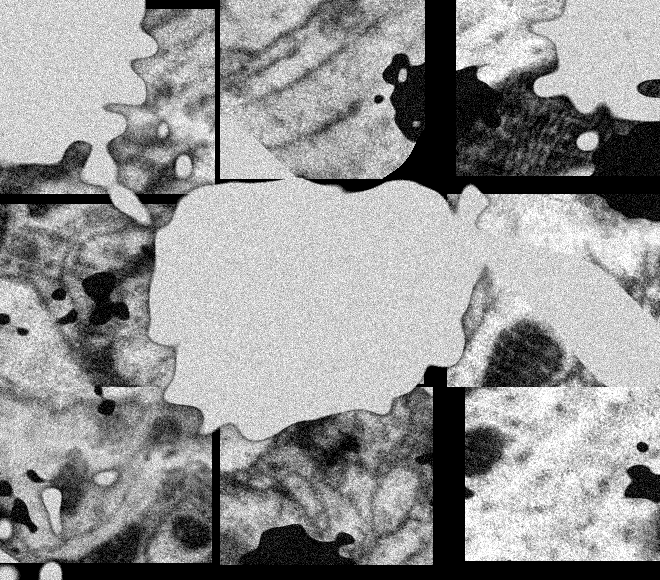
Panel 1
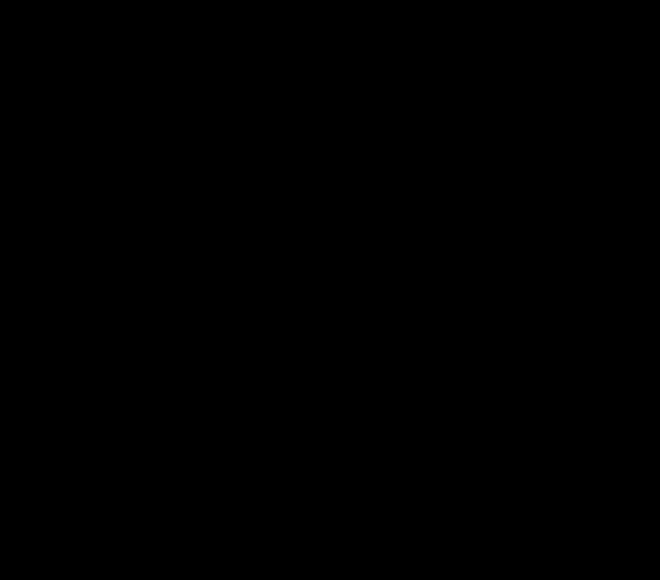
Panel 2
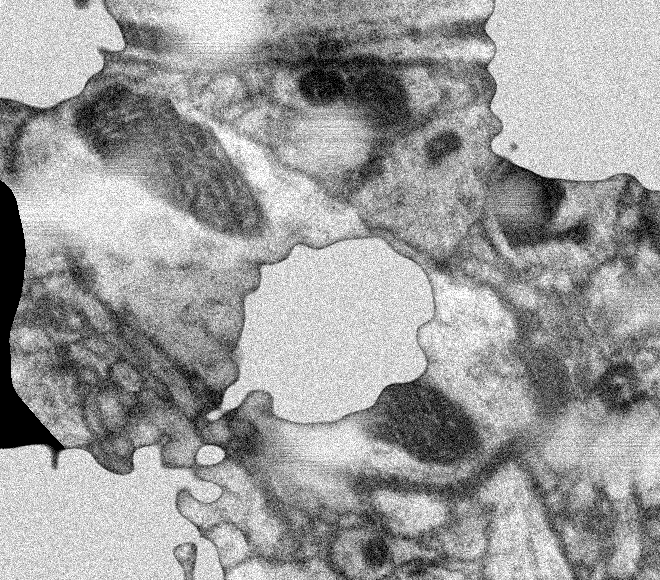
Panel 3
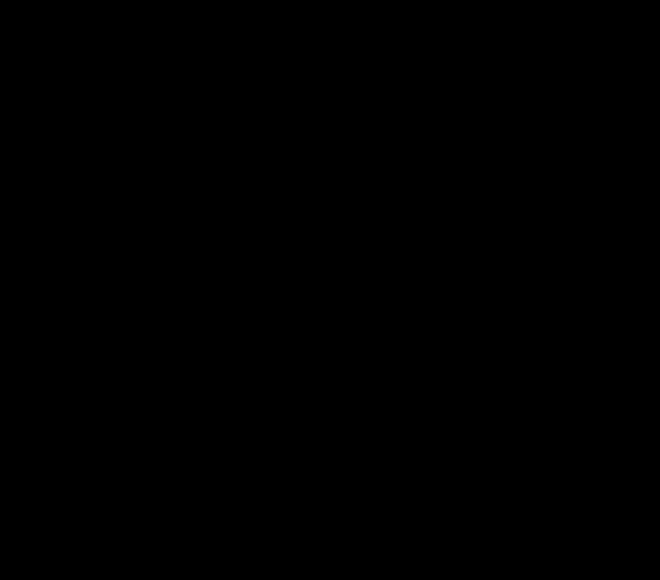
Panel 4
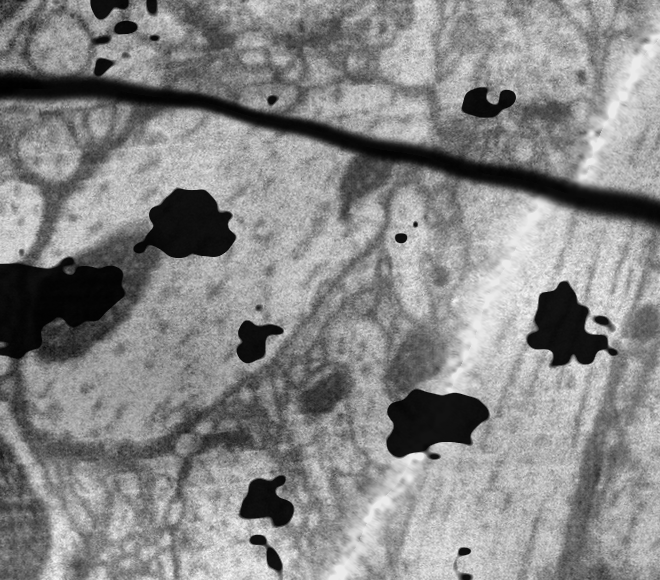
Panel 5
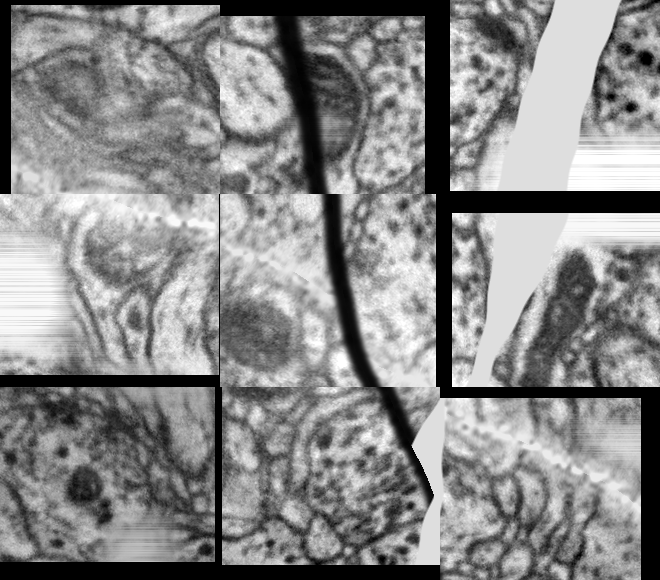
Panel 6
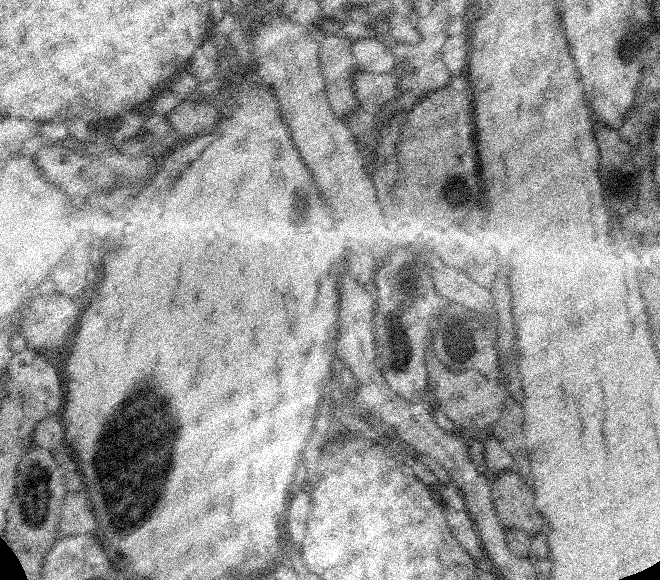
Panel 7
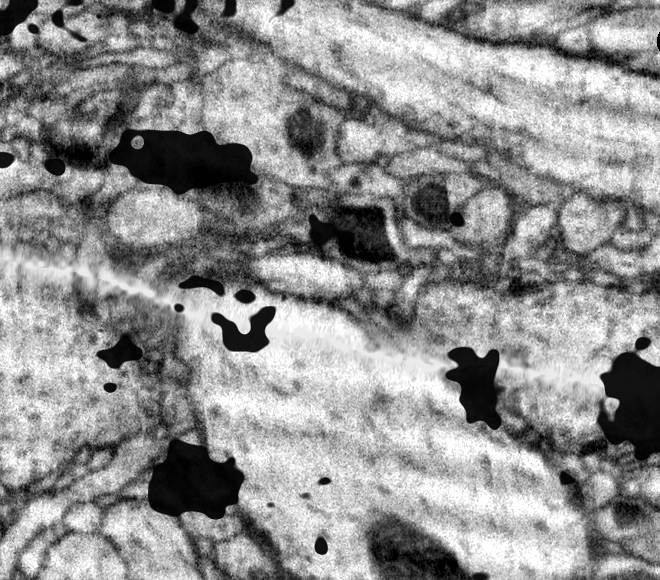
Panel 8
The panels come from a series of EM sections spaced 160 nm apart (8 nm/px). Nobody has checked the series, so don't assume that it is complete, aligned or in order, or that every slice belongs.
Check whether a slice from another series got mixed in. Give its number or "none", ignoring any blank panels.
6

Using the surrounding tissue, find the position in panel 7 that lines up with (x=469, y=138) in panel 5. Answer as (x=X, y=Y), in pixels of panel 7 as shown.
(x=359, y=55)

